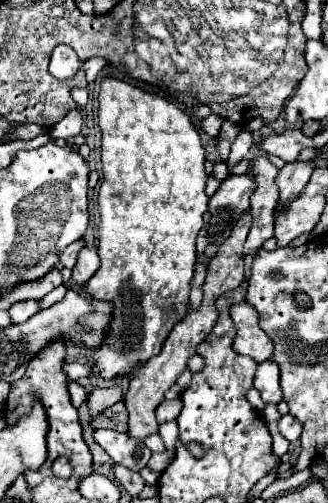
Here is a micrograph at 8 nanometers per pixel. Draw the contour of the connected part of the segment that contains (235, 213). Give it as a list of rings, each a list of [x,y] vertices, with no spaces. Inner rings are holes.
[[[242,173],[242,175],[228,175],[222,183],[220,183],[220,189],[210,197],[210,203],[208,203],[208,211],[204,213],[204,225],[198,233],[198,239],[196,239],[196,251],[200,257],[214,257],[218,245],[222,245],[222,241],[230,235],[230,227],[236,225],[236,221],[246,213],[250,211],[250,195],[254,193],[254,181],[252,181],[252,175],[250,173]]]

